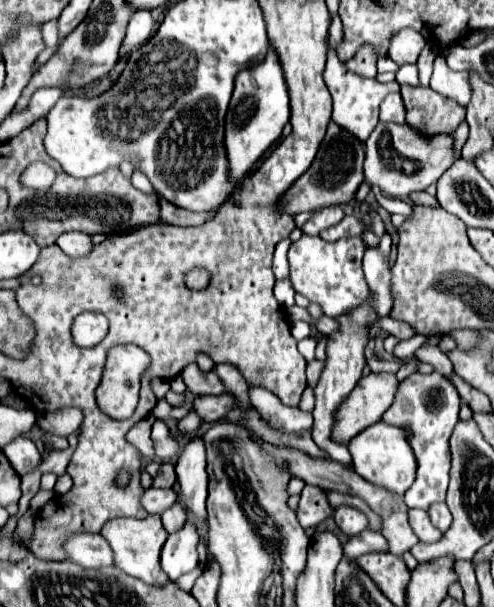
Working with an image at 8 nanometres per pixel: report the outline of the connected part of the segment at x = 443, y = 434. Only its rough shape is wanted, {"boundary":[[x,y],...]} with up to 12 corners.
{"boundary":[[439,372],[411,374],[383,416],[405,428],[409,508],[445,502],[461,398]]}

